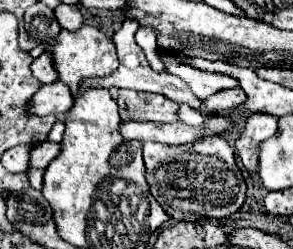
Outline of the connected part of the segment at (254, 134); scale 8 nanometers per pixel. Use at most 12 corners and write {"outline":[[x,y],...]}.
{"outline":[[247,117],[235,149],[245,169],[257,171],[261,141],[277,133],[277,117]]}

